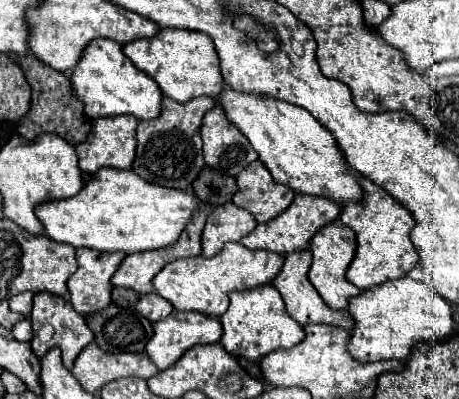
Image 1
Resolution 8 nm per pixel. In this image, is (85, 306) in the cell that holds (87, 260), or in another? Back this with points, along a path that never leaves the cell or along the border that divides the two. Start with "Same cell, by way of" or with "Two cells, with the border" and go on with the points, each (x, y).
Same cell, by way of (100, 280), (99, 305)

